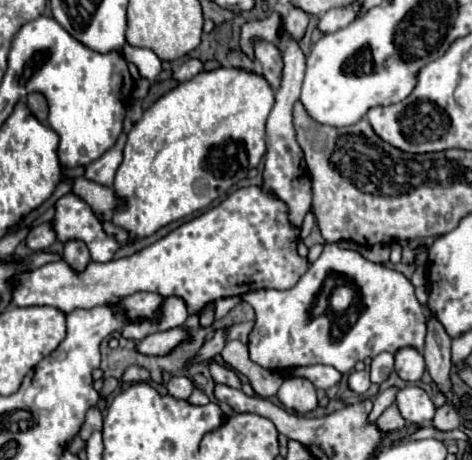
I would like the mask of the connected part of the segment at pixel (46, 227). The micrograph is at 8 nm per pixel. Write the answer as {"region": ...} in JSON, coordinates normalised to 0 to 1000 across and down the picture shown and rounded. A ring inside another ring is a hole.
{"region":[[[87,485],[74,498],[61,502],[53,515],[53,533],[70,546],[95,546],[104,533],[117,528],[117,507],[108,498],[108,485]]]}

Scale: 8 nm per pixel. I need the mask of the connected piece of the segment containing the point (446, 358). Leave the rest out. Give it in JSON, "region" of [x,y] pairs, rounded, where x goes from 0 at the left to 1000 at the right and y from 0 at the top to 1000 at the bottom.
{"region":[[[917,680],[905,693],[905,728],[900,728],[896,776],[900,776],[905,807],[913,811],[930,850],[939,850],[947,859],[947,876],[956,876],[956,833],[951,833],[956,733],[947,728],[943,711],[930,702],[930,693]]]}

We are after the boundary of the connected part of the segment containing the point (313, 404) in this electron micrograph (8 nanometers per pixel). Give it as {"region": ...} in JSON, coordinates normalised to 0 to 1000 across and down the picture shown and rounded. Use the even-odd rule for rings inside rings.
{"region":[[[608,820],[587,854],[600,885],[625,898],[655,898],[672,889],[672,854],[667,841],[638,820]]]}

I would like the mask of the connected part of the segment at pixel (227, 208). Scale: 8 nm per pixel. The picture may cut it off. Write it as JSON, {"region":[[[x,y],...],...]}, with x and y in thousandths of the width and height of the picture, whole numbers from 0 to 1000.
{"region":[[[515,407],[481,424],[481,433],[468,437],[460,450],[426,463],[405,480],[392,480],[388,489],[367,498],[354,515],[337,520],[333,528],[299,541],[294,550],[269,563],[248,563],[227,572],[193,567],[193,576],[184,576],[176,593],[150,593],[150,580],[138,567],[112,567],[78,585],[36,593],[19,611],[28,633],[23,663],[36,667],[104,663],[129,672],[133,680],[150,680],[155,672],[235,663],[290,633],[320,633],[345,646],[371,641],[392,654],[400,685],[422,685],[430,667],[472,646],[515,641],[536,628],[617,628],[625,611],[633,611],[633,602],[655,580],[650,563],[629,554],[629,528],[625,528],[629,511],[633,498],[617,498],[617,489],[608,489],[608,454],[600,454],[600,441],[591,433],[574,428],[553,407]]]}

